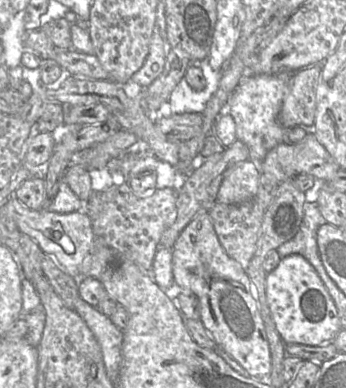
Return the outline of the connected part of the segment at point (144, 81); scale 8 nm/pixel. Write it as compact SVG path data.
M155 23L148 55L142 67L132 75L131 82L141 88L147 88L162 73L169 49L169 43L162 41Z

